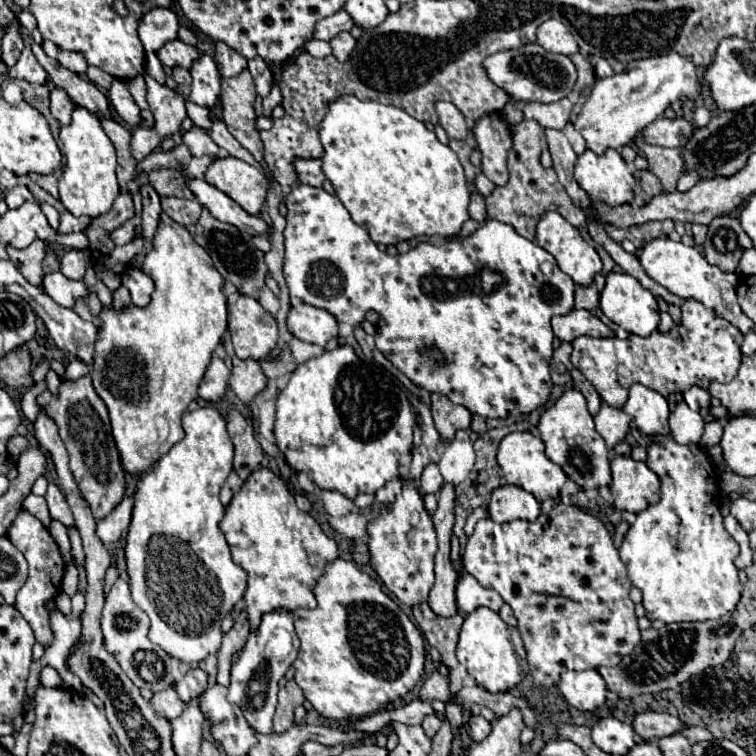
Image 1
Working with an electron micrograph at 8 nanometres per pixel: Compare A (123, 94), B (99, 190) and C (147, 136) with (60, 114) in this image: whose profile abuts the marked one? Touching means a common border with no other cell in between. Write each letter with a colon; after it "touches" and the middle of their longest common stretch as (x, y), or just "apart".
A: apart
B: touches (71, 118)
C: apart

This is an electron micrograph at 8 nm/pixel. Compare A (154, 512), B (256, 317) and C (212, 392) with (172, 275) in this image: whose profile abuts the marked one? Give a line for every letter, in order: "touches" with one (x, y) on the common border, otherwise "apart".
A: touches (171, 446)
B: touches (227, 317)
C: touches (202, 376)

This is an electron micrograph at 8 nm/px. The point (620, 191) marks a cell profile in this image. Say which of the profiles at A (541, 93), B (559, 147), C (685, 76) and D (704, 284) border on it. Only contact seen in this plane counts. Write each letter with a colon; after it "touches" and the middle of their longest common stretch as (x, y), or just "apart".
A: apart
B: touches (578, 182)
C: touches (601, 154)
D: apart

